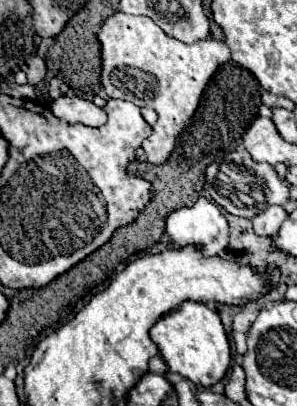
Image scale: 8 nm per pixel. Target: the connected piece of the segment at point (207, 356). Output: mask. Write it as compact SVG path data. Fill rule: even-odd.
M184 301L178 309L168 311L150 329L152 341L160 349L160 357L166 361L168 369L190 379L194 385L212 387L218 383L230 367L230 343L226 341L226 331L216 311L204 303Z

